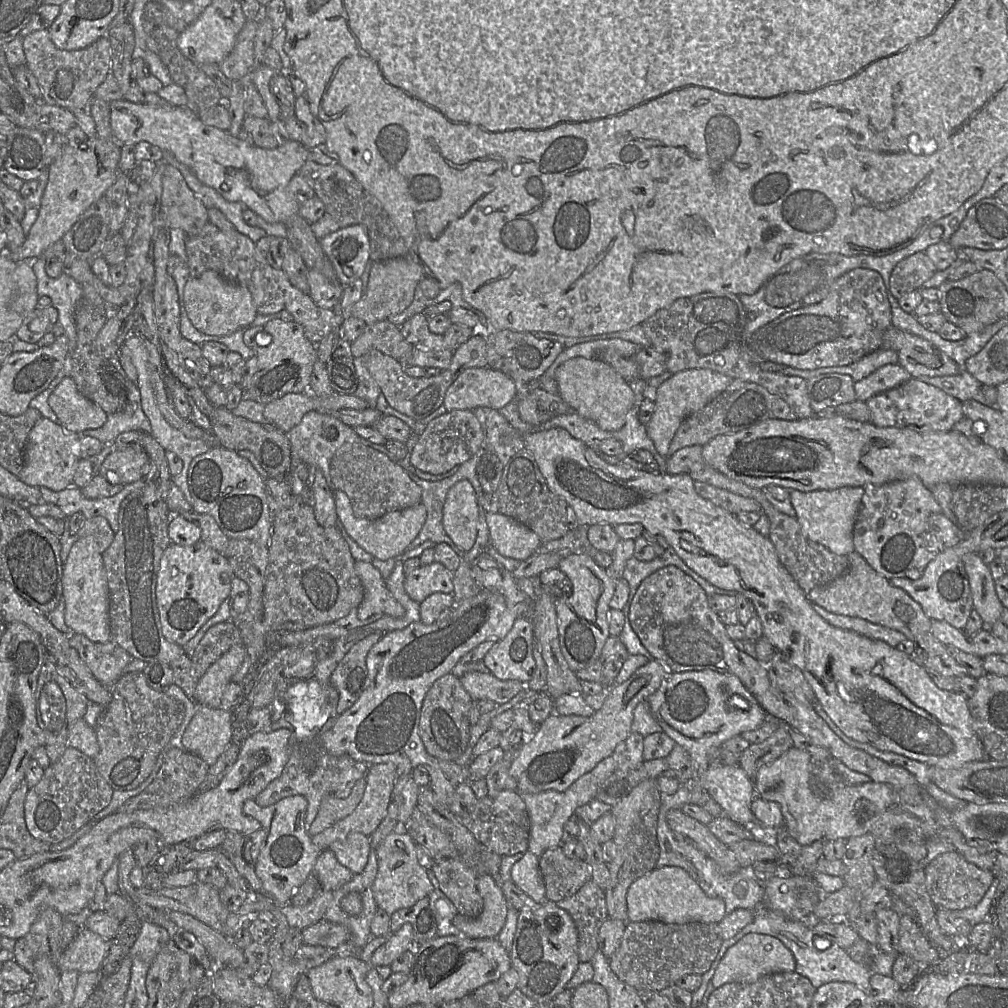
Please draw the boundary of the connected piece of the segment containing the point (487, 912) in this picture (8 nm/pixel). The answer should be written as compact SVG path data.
M479 873L477 889L484 902L482 913L475 918L457 913L453 924L469 938L497 938L508 914L506 897L494 877L486 873Z

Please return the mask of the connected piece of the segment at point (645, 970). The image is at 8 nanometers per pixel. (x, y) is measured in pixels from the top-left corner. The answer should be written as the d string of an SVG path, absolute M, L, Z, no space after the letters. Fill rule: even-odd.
M660 921L630 922L623 933L621 943L609 959L610 968L617 977L637 991L661 991L675 985L676 981L687 975L706 973L719 952L724 941L718 934L716 923L689 922L667 924Z

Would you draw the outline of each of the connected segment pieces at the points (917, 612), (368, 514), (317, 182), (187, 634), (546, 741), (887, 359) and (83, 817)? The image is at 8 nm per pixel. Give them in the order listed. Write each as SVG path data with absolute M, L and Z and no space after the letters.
M857 552L848 554L849 568L840 577L829 584L817 586L808 593L808 598L825 610L867 621L900 631L913 642L912 657L925 668L931 668L945 677L967 675L947 652L946 646L937 640L931 632L932 620L924 613L918 602L903 589L894 587L889 580L876 572Z
M345 443L337 449L330 462L330 476L335 489L348 495L354 515L359 518L378 519L422 501L422 488L399 463L360 443Z
M307 159L298 173L314 190L315 196L323 202L326 213L332 216L340 228L355 224L366 227L369 236L369 261L371 263L407 255L404 239L381 202L366 191L353 174L339 162L322 165Z
M201 540L190 546L171 543L161 557L156 583L156 602L164 637L183 647L230 596L233 576L233 569L223 554Z
M651 659L638 668L633 675L619 685L613 685L602 707L591 716L560 715L551 713L524 744L513 760L509 773L517 782L519 793L538 793L547 790L563 792L578 778L590 772L601 760L611 756L616 746L632 732L633 711L640 703L647 700L672 672L663 663Z
M879 349L855 363L847 366L825 367L825 373L804 377L804 379L807 381L819 375L839 373L849 375L854 382L858 382L887 364L898 364L897 352L890 349Z
M67 747L62 756L44 769L41 780L29 789L25 803L25 823L37 840L57 844L68 839L111 801L113 789L97 770L94 761L81 751Z

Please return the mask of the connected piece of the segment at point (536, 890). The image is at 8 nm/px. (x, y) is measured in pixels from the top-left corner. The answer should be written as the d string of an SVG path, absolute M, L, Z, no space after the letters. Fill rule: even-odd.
M526 851L521 860L512 867L512 881L537 903L543 903L545 883L539 868L539 857Z

